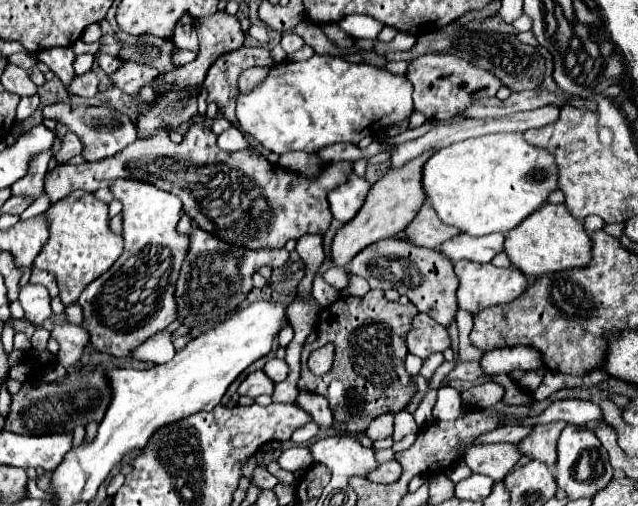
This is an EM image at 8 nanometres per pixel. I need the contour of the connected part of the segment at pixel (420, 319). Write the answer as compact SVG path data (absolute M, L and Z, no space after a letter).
M418 314L412 320L412 328L406 336L408 350L422 360L426 360L434 352L442 352L450 346L450 336L444 326L434 322L428 314Z

